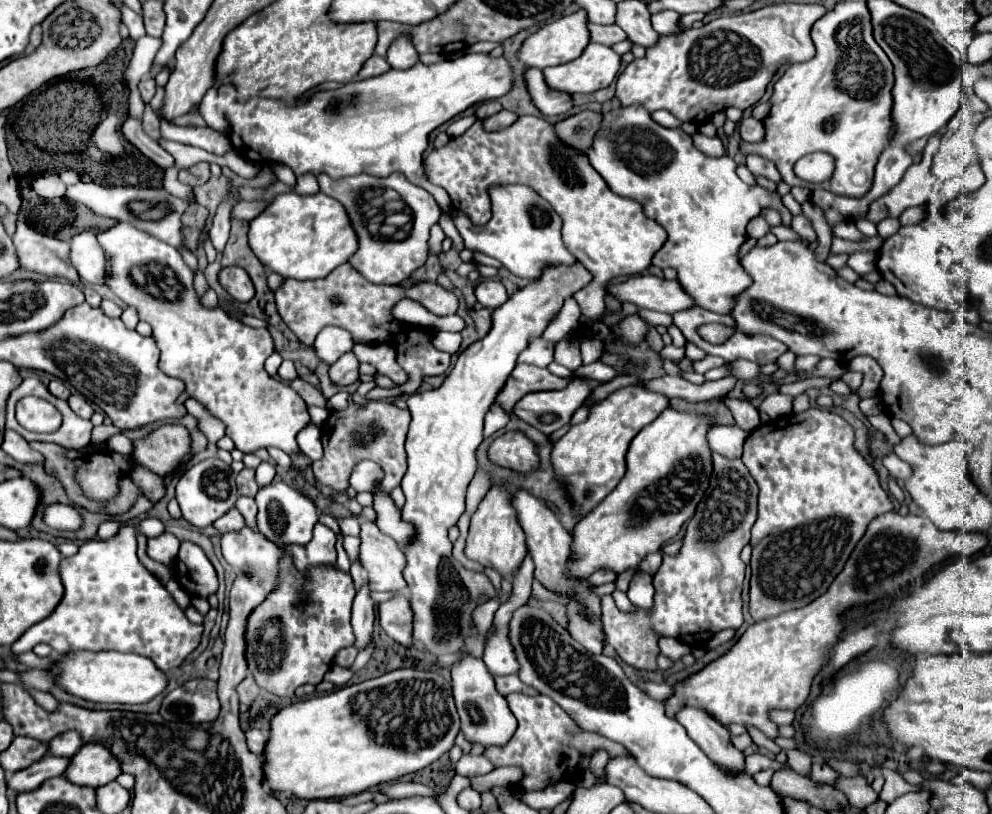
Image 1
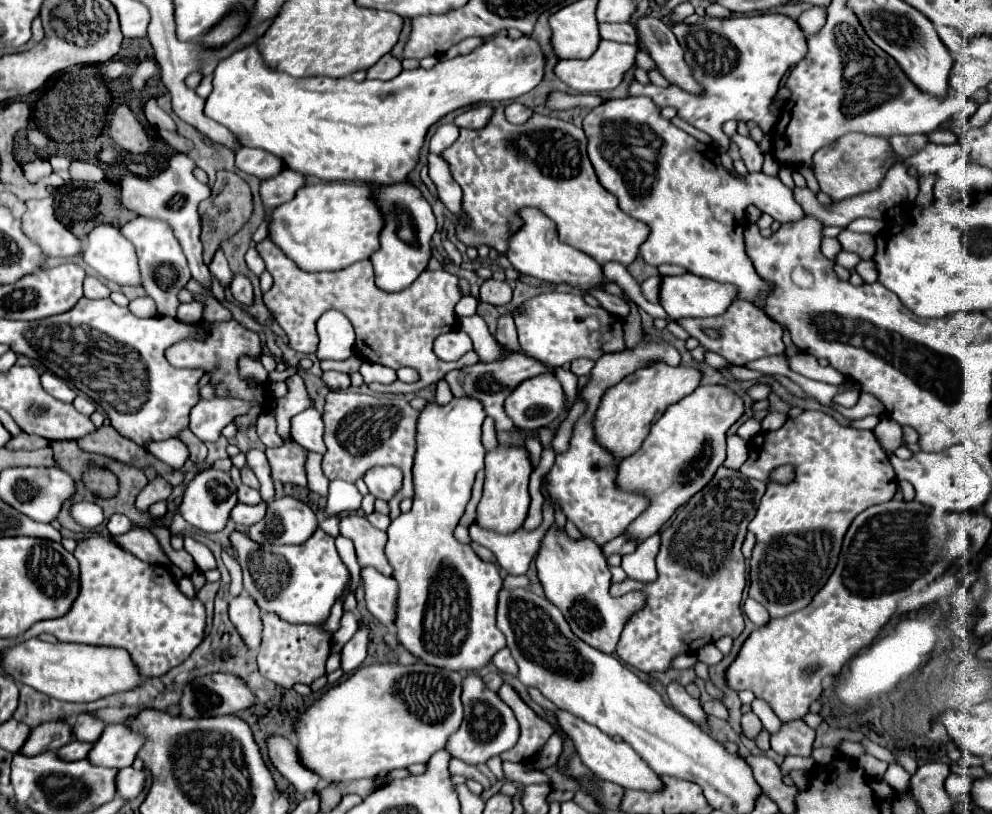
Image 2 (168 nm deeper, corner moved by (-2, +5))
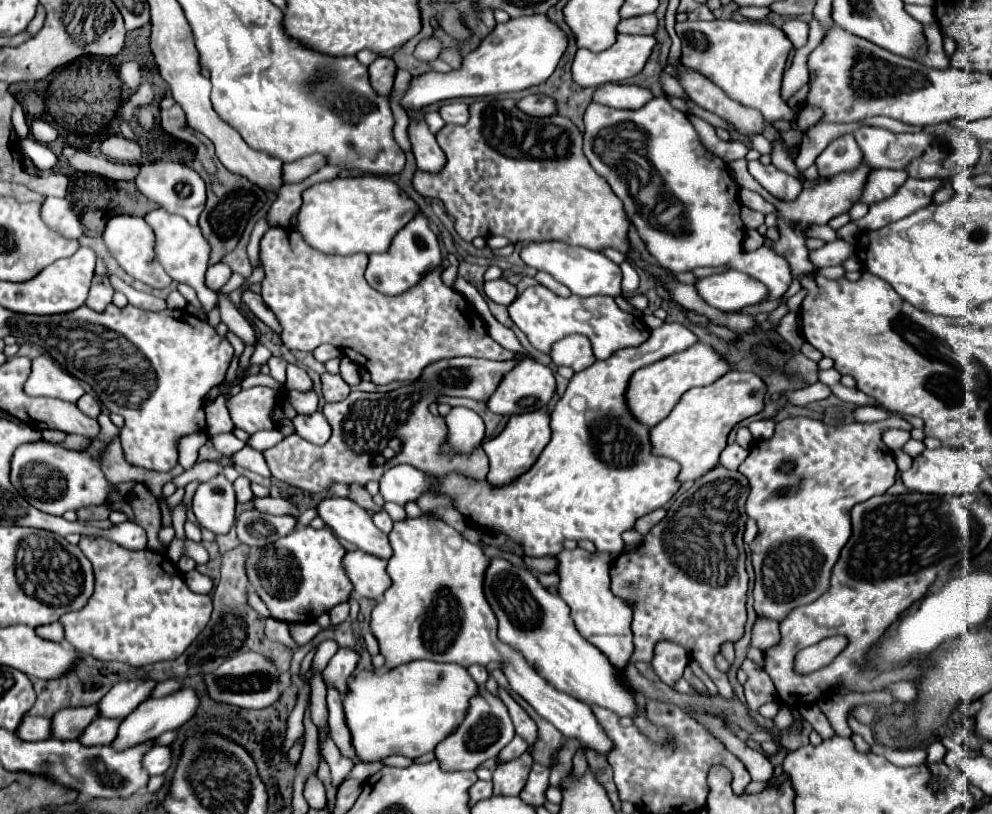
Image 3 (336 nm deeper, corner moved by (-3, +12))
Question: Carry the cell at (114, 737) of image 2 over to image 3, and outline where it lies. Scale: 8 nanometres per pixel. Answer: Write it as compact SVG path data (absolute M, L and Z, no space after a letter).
M191 686L179 688L177 692L163 696L163 698L149 698L135 712L123 718L117 740L113 742L113 748L129 748L129 744L139 744L141 740L157 738L167 730L177 730L179 726L183 726L185 722L189 722L195 716L197 708L199 708L199 694Z

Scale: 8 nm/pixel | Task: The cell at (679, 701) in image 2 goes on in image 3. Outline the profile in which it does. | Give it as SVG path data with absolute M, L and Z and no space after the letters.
M659 640L655 644L651 666L653 666L655 674L665 684L673 686L673 682L681 678L681 674L683 674L683 670L685 670L687 664L689 664L687 652L679 644L673 644L669 640Z

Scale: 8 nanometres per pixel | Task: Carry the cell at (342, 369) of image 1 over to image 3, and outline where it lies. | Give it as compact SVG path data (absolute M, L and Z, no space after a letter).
M325 372L325 374L321 376L321 382L323 382L323 396L325 396L327 402L341 402L341 400L345 400L345 398L349 396L349 392L351 392L351 388L343 382L343 378L341 378L339 374L333 376L333 374Z

